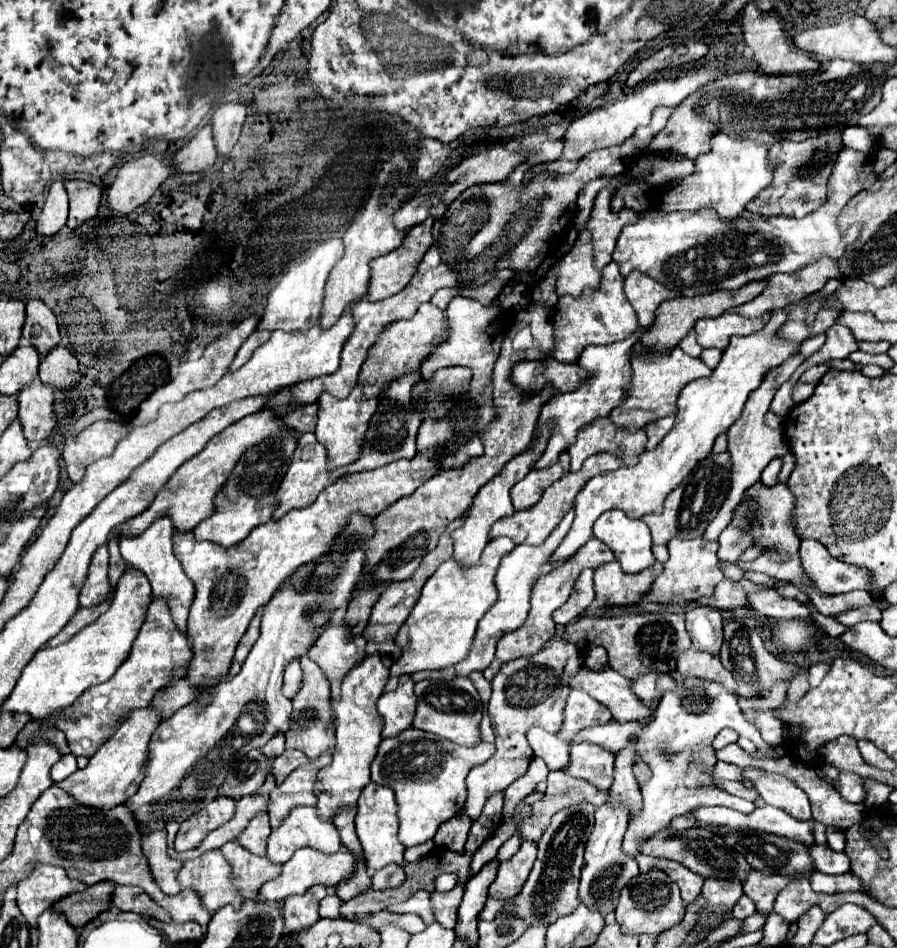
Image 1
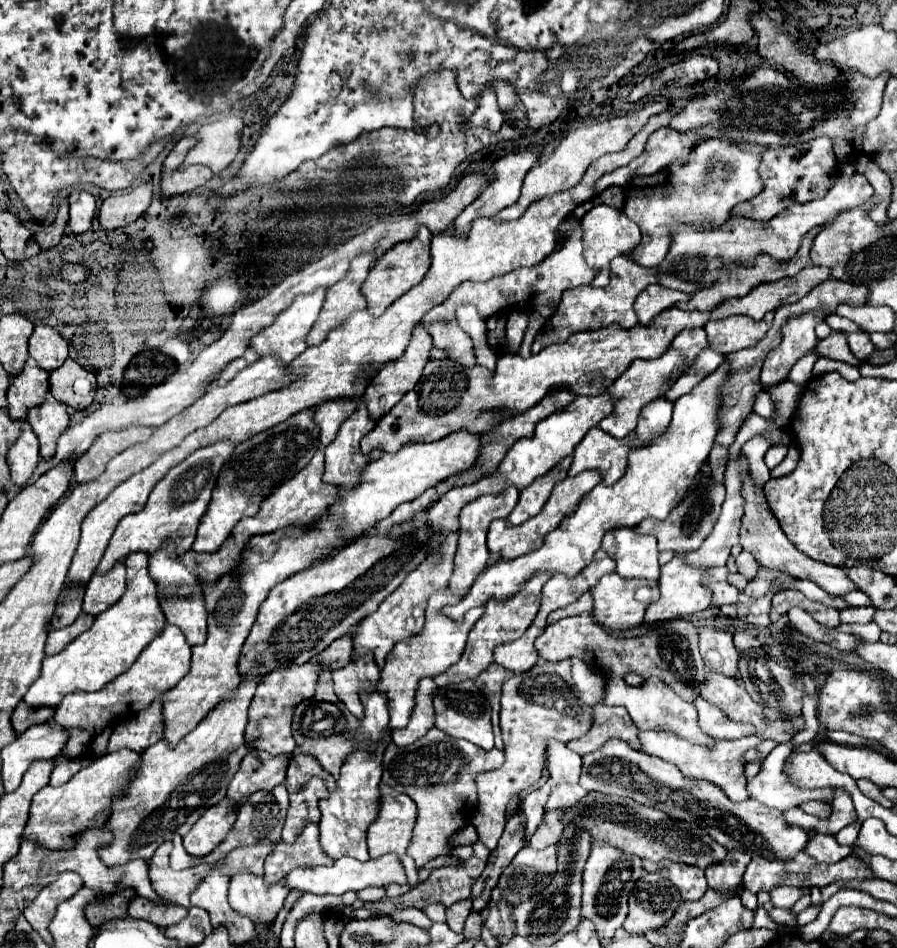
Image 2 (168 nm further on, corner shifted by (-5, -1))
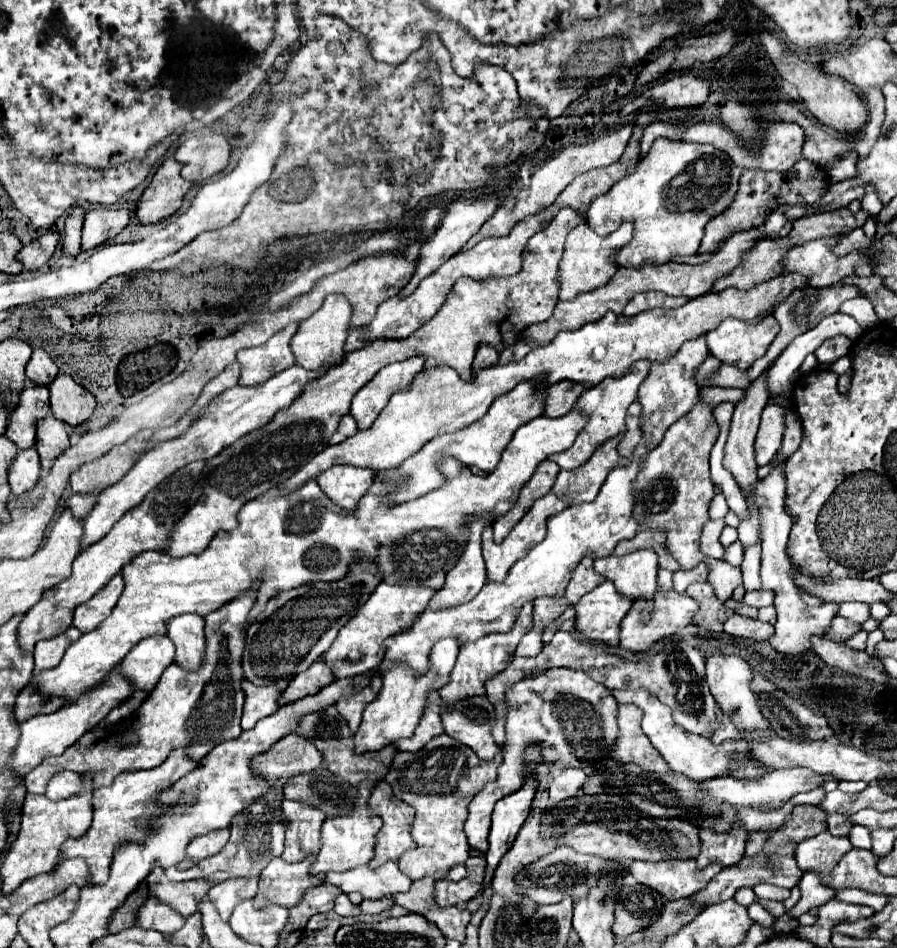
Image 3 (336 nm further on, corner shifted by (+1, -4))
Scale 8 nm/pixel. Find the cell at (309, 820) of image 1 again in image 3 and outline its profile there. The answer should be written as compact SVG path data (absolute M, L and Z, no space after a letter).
M306 856L302 862L284 862L282 858L270 860L270 864L260 874L260 890L254 898L256 908L264 908L274 902L292 908L300 902L302 894L310 886L322 884L324 876L312 876L310 866L314 856Z

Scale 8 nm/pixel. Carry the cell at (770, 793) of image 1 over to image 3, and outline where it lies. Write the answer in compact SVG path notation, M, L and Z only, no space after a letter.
M828 814L826 826L828 826L828 832L834 836L848 836L852 824L850 824L850 820L846 820L844 814Z

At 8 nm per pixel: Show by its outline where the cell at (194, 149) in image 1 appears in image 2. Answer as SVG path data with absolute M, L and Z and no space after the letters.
M184 137L168 153L164 167L162 167L162 187L160 187L162 197L176 197L176 195L194 191L196 187L204 185L212 177L212 171L202 165L194 165L184 171L180 169L182 161L184 161L188 149L192 149L194 141L196 141L194 137Z

